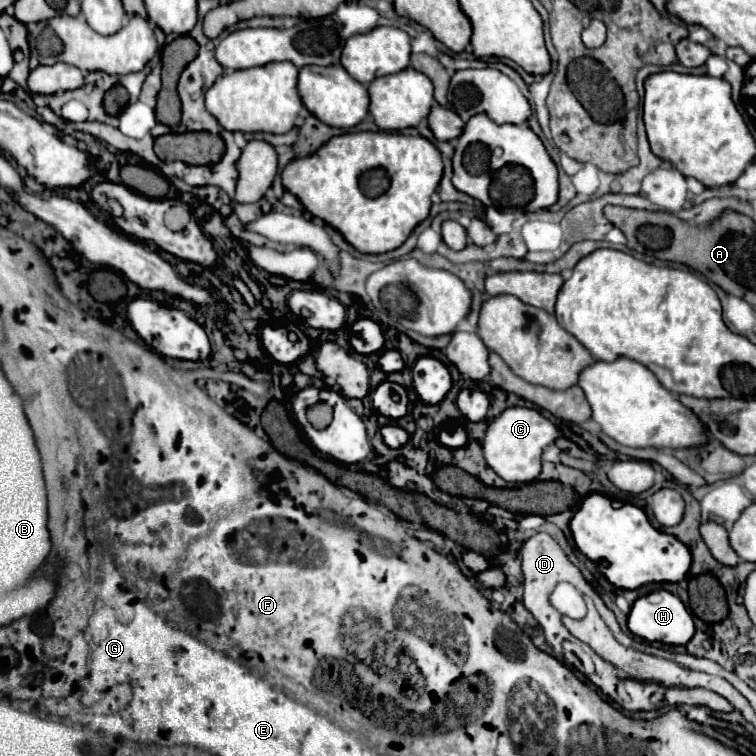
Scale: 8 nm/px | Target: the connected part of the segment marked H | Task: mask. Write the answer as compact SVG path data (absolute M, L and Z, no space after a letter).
M656 590L646 596L640 596L628 612L628 630L648 642L664 644L686 644L694 636L694 620L686 610L682 600L666 590Z

